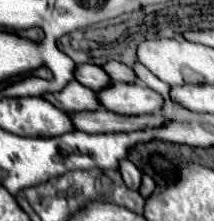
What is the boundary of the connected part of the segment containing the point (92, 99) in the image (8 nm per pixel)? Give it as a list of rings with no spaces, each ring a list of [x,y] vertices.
[[[72,81],[66,85],[64,91],[48,95],[46,97],[54,107],[58,107],[60,111],[66,113],[80,113],[80,111],[96,111],[100,109],[100,101],[98,101],[98,93],[80,85],[78,81]]]

